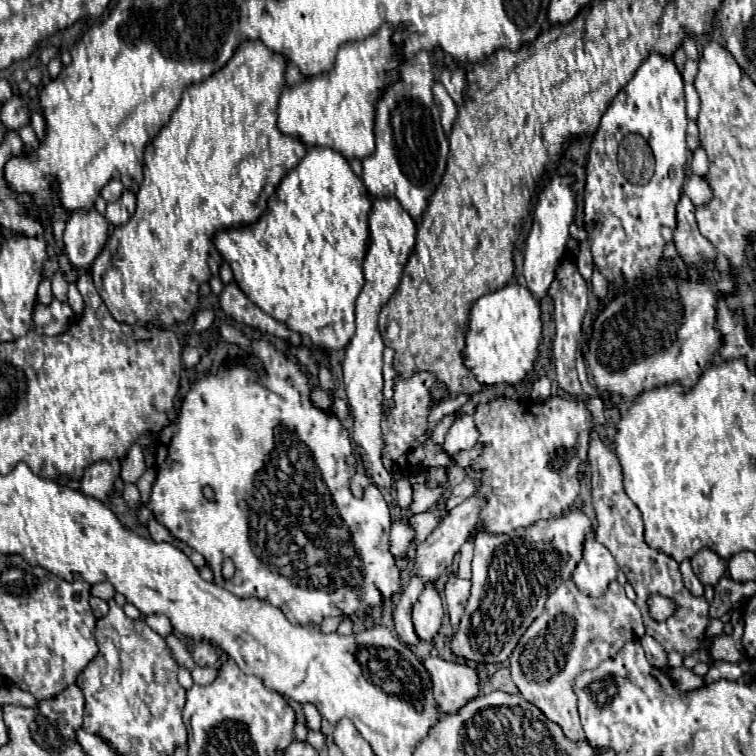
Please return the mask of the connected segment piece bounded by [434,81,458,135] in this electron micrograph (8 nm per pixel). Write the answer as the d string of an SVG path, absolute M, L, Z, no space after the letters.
M436 81L434 85L434 99L436 103L440 105L440 117L442 117L442 127L444 127L444 133L448 135L452 131L452 125L458 117L458 107L456 103L452 101L452 97L446 93L446 89L442 87L440 81Z

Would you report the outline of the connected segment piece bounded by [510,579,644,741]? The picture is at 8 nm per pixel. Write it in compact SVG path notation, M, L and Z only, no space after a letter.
M564 581L546 601L546 609L544 615L538 617L528 629L526 633L520 637L516 649L510 655L510 671L512 671L512 681L516 683L518 691L522 693L522 697L526 701L530 701L532 705L536 705L550 721L558 723L562 727L562 731L566 733L568 739L572 741L582 741L584 739L584 731L580 725L580 717L578 717L578 709L576 709L576 693L574 693L574 681L576 677L586 671L586 669L594 669L598 667L604 659L614 657L624 643L640 639L644 635L644 623L642 623L642 615L640 609L636 607L634 601L630 601L624 593L624 587L618 581L612 581L606 595L604 597L586 597L584 593L580 593L574 585L574 581Z

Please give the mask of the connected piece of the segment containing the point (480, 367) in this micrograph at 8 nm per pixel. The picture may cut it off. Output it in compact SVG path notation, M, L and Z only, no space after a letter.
M508 283L506 287L488 293L474 303L466 339L466 365L472 367L478 383L518 383L534 369L538 345L542 341L540 315L540 301L532 297L528 287L518 283Z

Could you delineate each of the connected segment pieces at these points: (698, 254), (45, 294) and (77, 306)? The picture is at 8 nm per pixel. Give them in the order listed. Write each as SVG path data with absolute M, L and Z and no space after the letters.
M682 195L678 203L678 227L674 233L674 245L688 267L694 267L700 261L716 261L718 257L716 249L712 249L712 243L700 233L694 211L694 203Z
M44 275L44 281L40 281L40 289L38 289L38 301L48 305L52 301L52 291L50 279Z
M70 283L68 287L70 287L70 289L68 289L68 303L70 303L70 307L74 309L74 313L82 313L82 309L84 309L82 295L78 293L78 289L76 289L74 283Z

